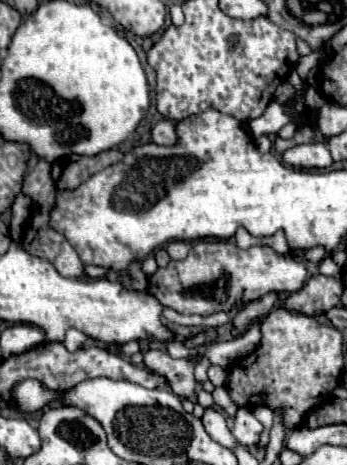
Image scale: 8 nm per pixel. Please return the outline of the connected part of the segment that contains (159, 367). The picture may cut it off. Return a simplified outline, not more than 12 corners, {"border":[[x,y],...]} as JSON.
{"border":[[147,350],[143,364],[163,376],[173,394],[193,396],[191,362],[163,350]]}

